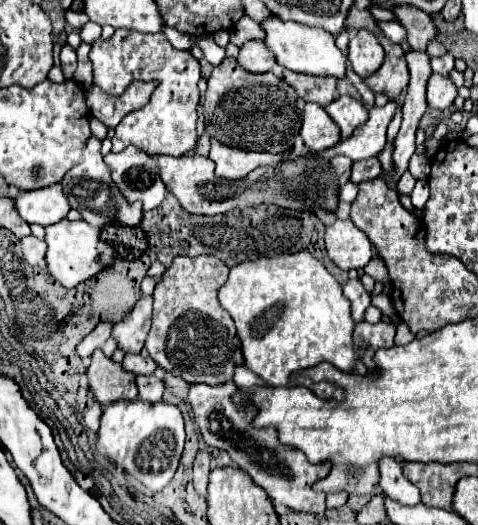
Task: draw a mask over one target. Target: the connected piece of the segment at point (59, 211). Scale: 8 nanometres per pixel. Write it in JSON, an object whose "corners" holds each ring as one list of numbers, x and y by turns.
{"corners":[[54,184,48,188,40,188,36,192,20,192,16,198,16,208,20,216,30,224,56,224,56,220,66,218,70,212,68,198,64,194,64,186]]}

